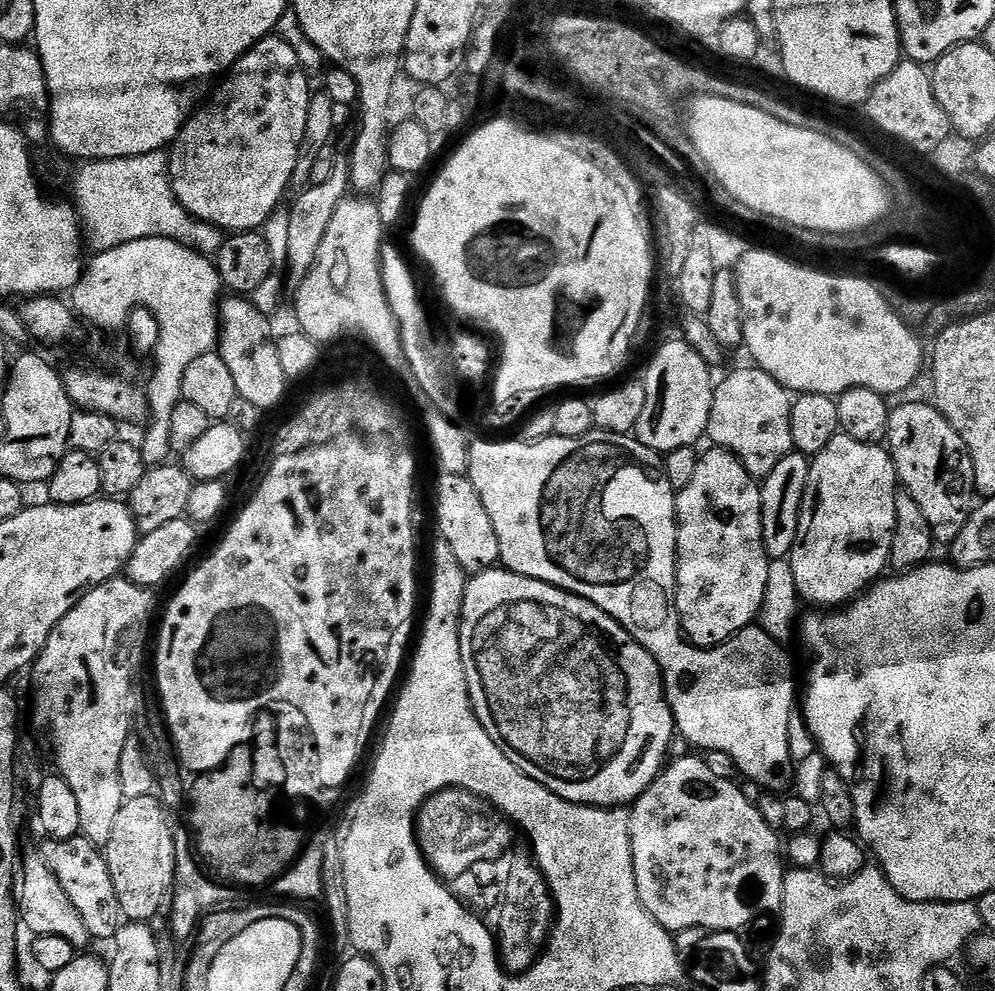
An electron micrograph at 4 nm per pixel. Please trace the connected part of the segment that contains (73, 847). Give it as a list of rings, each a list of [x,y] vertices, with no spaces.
[[[81,835],[65,840],[45,839],[43,843],[39,845],[38,851],[54,878],[58,878],[58,886],[62,886],[66,898],[70,898],[70,906],[74,906],[78,918],[82,918],[82,926],[86,926],[89,937],[93,941],[113,940],[120,929],[122,917],[118,894],[114,894],[114,882],[110,882],[110,870],[106,866],[103,851]]]

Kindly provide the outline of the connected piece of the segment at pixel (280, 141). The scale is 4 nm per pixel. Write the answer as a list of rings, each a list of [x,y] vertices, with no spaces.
[[[273,34],[256,43],[227,75],[219,81],[219,84],[221,83],[220,89],[216,93],[213,91],[193,111],[184,127],[180,129],[180,133],[176,135],[176,139],[170,145],[170,151],[168,152],[168,177],[178,202],[195,220],[213,224],[215,228],[219,228],[228,234],[250,232],[262,229],[272,214],[281,207],[279,206],[280,199],[283,198],[284,191],[289,191],[292,175],[294,174],[294,166],[298,162],[298,150],[302,146],[302,138],[306,134],[306,110],[310,110],[310,102],[314,95],[313,89],[308,89],[308,79],[310,79],[309,73],[298,62],[296,51],[288,43],[280,39],[279,35]]]

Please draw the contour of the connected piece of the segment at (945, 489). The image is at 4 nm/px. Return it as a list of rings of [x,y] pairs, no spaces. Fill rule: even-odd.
[[[935,403],[900,404],[888,414],[886,447],[892,454],[903,491],[909,492],[922,509],[937,545],[949,546],[971,518],[972,499],[977,499],[974,466],[966,442],[937,410]]]

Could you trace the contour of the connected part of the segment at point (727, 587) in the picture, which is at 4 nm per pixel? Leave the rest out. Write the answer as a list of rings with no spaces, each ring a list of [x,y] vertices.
[[[715,446],[709,447],[709,452],[706,451],[701,455],[698,462],[698,471],[694,474],[694,479],[690,481],[690,486],[679,489],[676,498],[676,612],[680,615],[680,627],[683,635],[687,637],[691,643],[695,644],[698,648],[716,648],[720,644],[724,644],[732,637],[735,632],[741,632],[744,628],[753,627],[754,621],[757,619],[760,607],[762,606],[763,595],[766,592],[767,582],[767,570],[770,563],[770,557],[768,552],[764,549],[764,539],[762,538],[762,498],[760,497],[761,485],[749,474],[746,470],[746,466],[742,466],[742,462],[737,458],[733,452],[728,452],[724,448],[718,448]]]

